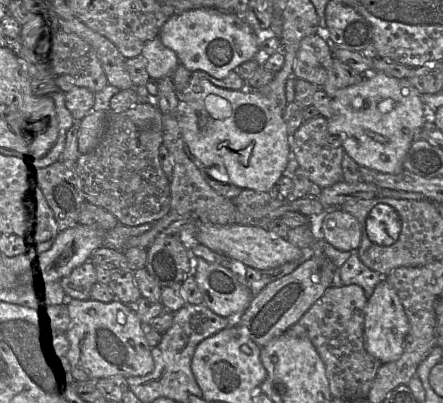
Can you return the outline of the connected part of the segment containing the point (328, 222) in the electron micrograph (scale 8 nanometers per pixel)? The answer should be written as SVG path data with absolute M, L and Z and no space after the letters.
M341 209L326 210L321 226L325 241L340 251L358 249L362 237L359 221Z

